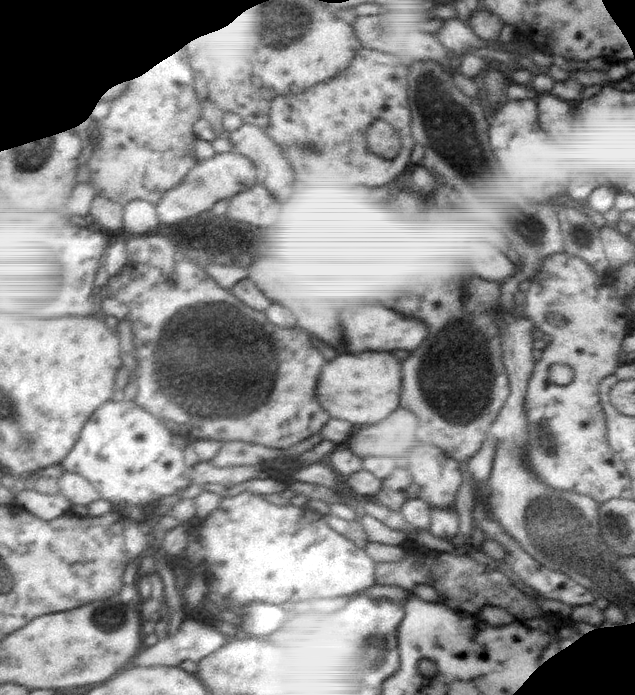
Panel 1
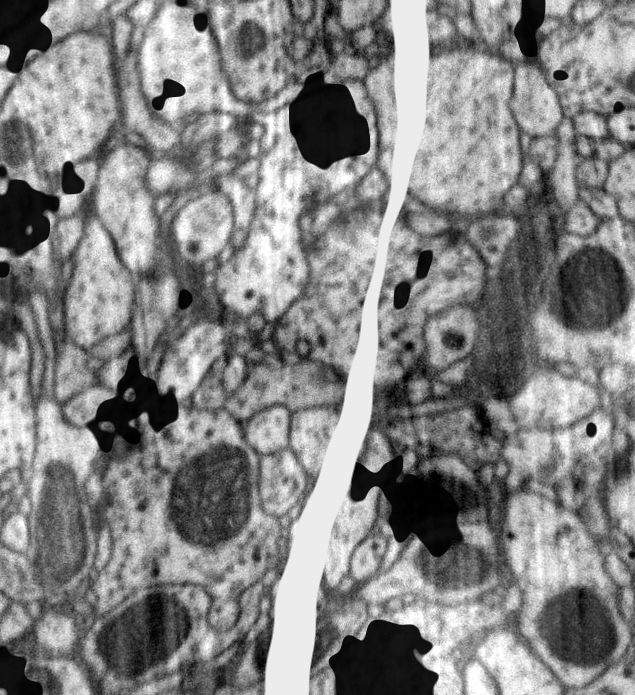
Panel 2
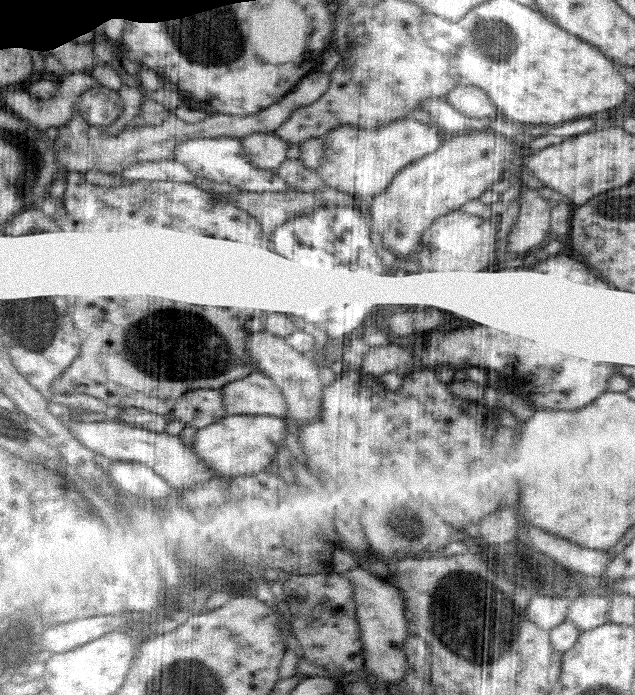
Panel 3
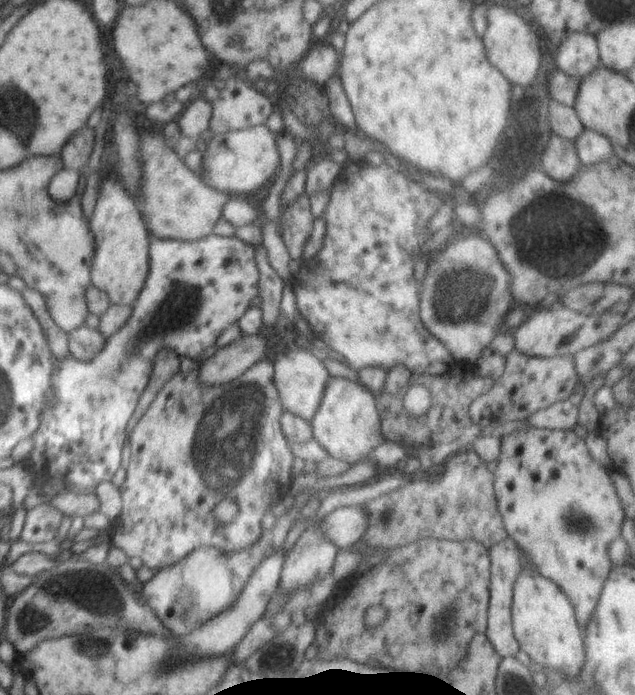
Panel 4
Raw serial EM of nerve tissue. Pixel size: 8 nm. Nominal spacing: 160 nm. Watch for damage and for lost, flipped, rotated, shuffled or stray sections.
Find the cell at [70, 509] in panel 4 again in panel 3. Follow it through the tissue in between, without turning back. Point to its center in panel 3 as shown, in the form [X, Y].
[170, 170]

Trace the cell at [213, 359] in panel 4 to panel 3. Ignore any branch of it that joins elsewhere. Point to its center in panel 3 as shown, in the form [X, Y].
[298, 380]

